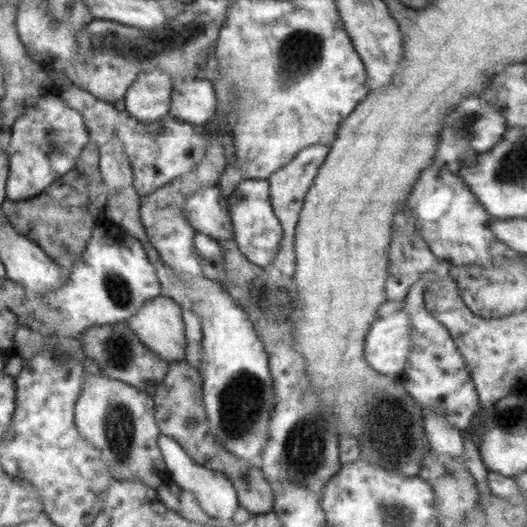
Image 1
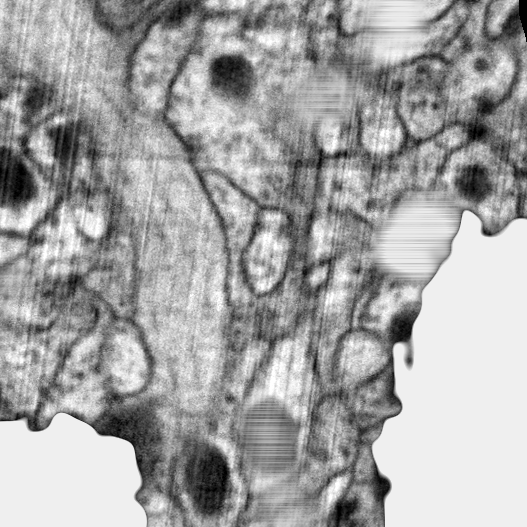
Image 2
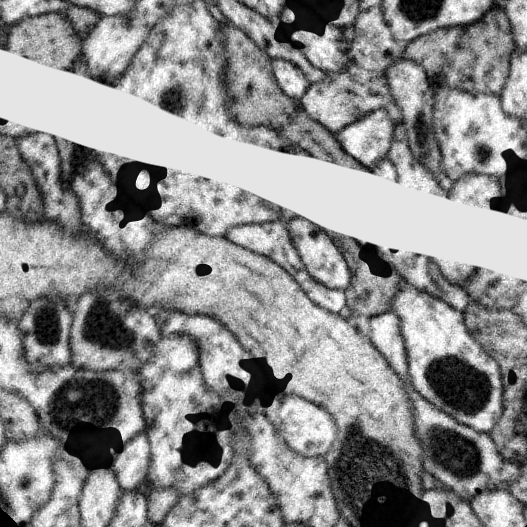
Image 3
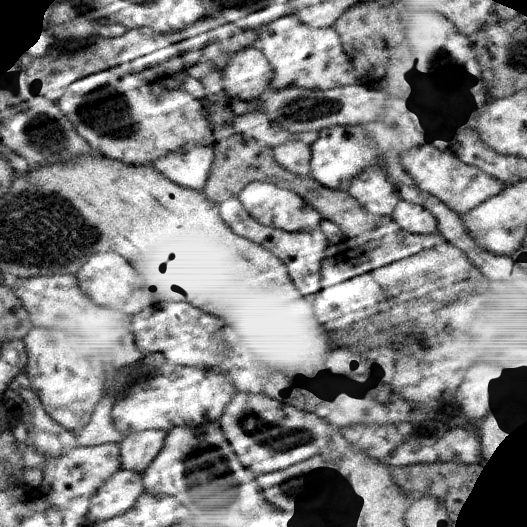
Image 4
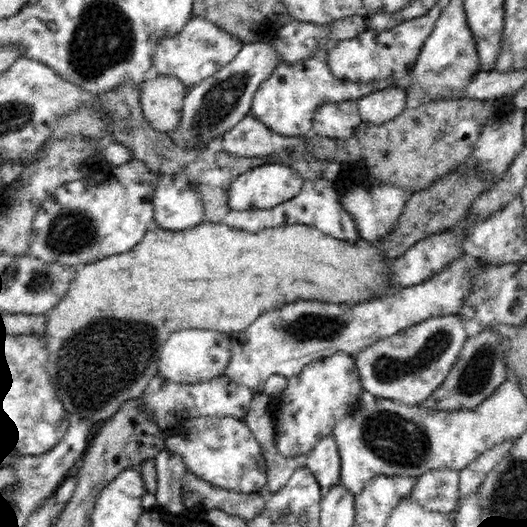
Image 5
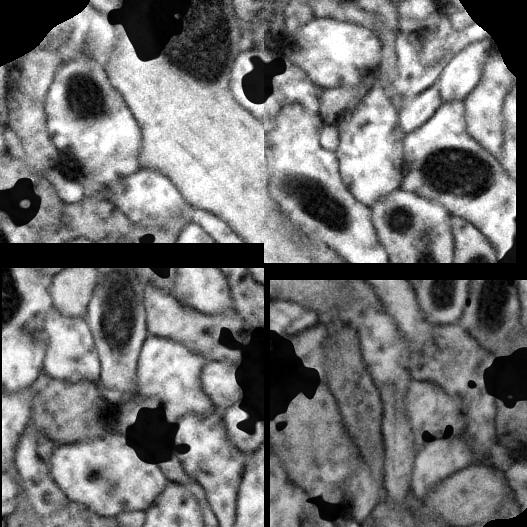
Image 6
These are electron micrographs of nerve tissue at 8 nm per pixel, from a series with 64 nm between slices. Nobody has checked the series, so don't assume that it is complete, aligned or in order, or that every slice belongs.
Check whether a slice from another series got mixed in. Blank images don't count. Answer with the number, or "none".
none

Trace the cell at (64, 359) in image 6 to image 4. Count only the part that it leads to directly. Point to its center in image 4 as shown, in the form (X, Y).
(304, 57)

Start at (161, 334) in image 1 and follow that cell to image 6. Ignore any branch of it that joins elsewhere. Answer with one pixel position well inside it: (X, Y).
(70, 290)

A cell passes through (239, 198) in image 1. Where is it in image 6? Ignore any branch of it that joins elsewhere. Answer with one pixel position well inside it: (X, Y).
(198, 283)

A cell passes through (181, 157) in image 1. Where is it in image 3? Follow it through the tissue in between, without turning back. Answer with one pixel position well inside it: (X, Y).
(341, 98)

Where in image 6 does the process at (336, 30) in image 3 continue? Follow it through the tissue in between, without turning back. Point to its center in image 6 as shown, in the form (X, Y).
(199, 443)

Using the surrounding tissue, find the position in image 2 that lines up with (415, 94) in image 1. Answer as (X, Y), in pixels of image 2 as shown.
(116, 114)

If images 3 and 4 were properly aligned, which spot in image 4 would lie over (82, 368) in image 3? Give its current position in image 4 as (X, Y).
(245, 468)

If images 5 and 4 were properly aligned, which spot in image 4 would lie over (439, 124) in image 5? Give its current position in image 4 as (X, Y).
(447, 270)

